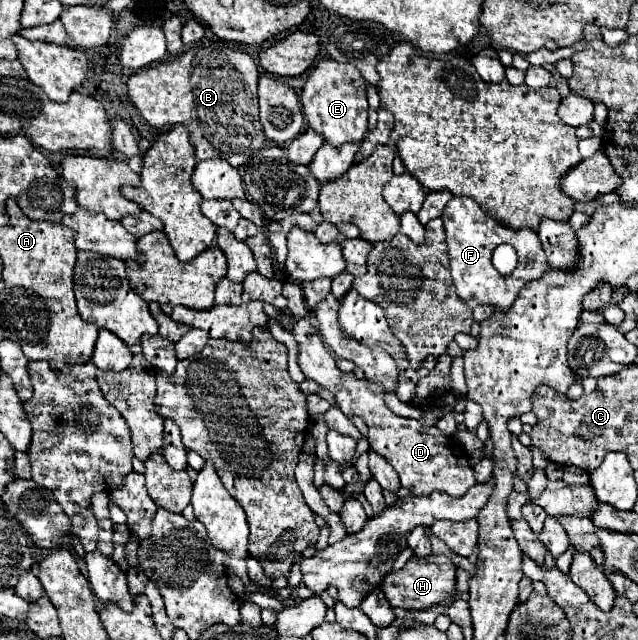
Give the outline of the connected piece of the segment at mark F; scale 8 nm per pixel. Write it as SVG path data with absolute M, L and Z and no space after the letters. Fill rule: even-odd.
M452 197L442 213L446 243L448 243L448 257L450 257L450 275L456 289L456 295L474 309L476 305L490 305L498 311L506 311L512 307L518 291L532 279L544 275L550 265L544 257L544 249L540 245L538 235L532 229L512 231L500 225L496 219L488 217L476 201L468 197ZM508 243L516 249L518 267L510 275L502 275L492 267L492 251L500 245Z

